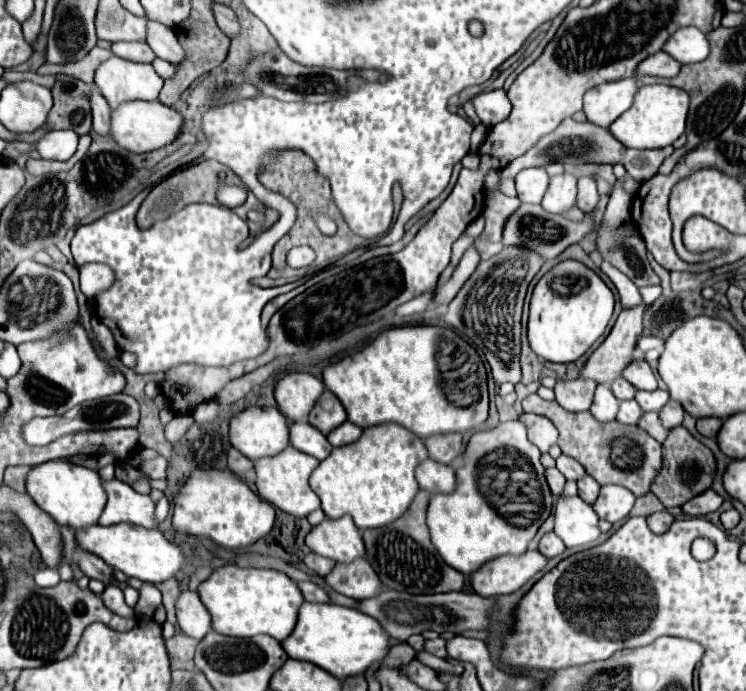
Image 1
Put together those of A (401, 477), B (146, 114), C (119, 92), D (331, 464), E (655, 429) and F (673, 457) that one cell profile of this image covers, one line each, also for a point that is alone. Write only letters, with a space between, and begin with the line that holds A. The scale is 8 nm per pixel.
A D
B
C
E
F

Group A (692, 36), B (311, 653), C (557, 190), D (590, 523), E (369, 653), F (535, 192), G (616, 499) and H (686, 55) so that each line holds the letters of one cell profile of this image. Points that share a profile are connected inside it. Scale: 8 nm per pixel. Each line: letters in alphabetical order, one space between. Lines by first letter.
A H
B E
C
D
F
G

